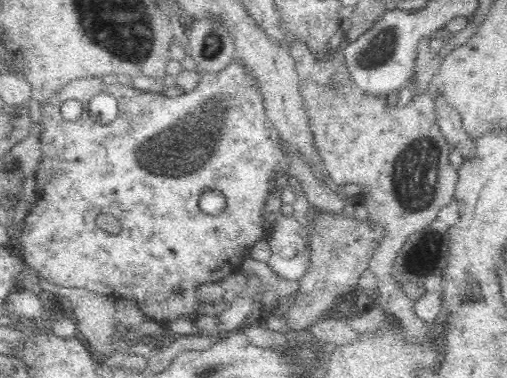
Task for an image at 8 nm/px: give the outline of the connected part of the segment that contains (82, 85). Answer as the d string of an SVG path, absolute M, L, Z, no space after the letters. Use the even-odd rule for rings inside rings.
M232 60L228 66L221 69L218 73L204 72L201 74L198 85L192 91L173 97L162 95L161 92L160 95L150 99L150 105L148 105L148 93L142 93L142 91L135 87L106 85L106 83L100 83L100 79L94 79L94 77L70 81L62 91L54 93L50 97L50 101L42 101L39 104L39 123L43 127L40 134L43 159L33 180L35 191L37 192L36 207L23 219L22 235L19 240L20 247L18 249L22 259L38 274L39 278L44 278L44 280L60 287L84 288L94 294L132 300L132 302L136 302L140 306L140 310L142 310L146 319L153 319L153 321L160 325L174 321L177 317L187 317L191 321L190 317L198 317L201 314L202 303L197 296L198 288L203 283L222 281L231 274L238 273L244 260L249 257L248 249L261 239L268 239L268 235L272 233L270 225L269 228L266 228L266 233L264 233L262 219L260 221L224 221L222 219L222 215L226 215L230 207L238 209L238 205L244 205L244 215L248 215L248 217L254 217L256 211L262 215L264 201L267 202L270 195L270 181L274 181L275 174L285 175L291 167L289 165L291 163L289 155L286 155L283 147L281 147L281 135L266 115L262 94L258 92L258 80L238 60ZM100 92L113 95L118 102L119 110L116 119L106 125L95 122L89 114L89 101ZM68 99L80 101L82 107L80 117L71 122L64 120L60 114L60 107ZM204 191L220 191L224 195L226 206L228 207L226 207L226 211L222 212L222 215L213 216L202 211L198 201L200 201ZM102 213L113 215L120 222L121 231L118 235L110 235L110 233L106 233L105 230L98 227L96 217L102 215ZM176 286L180 286L180 293L175 293L172 290Z

